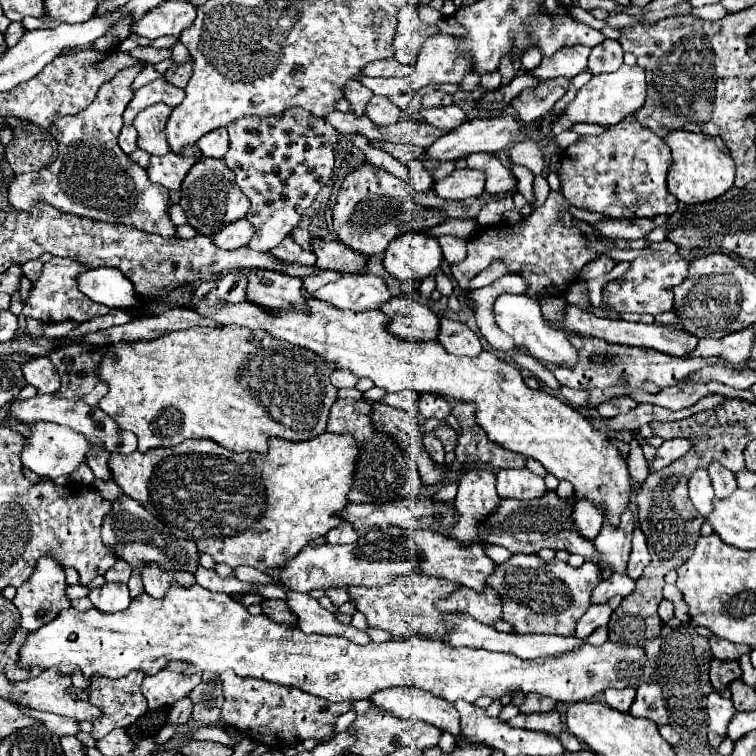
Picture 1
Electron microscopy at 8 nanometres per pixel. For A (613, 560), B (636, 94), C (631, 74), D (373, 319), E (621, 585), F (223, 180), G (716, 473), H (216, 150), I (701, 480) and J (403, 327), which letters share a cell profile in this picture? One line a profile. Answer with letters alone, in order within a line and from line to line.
A
B C
D
E
F
G
H
I
J

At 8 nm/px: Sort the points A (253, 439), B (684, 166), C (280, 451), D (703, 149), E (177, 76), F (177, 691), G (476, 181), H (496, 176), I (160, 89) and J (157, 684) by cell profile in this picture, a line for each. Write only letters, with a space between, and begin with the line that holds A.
A
B D
C
E
F J
G
H
I

